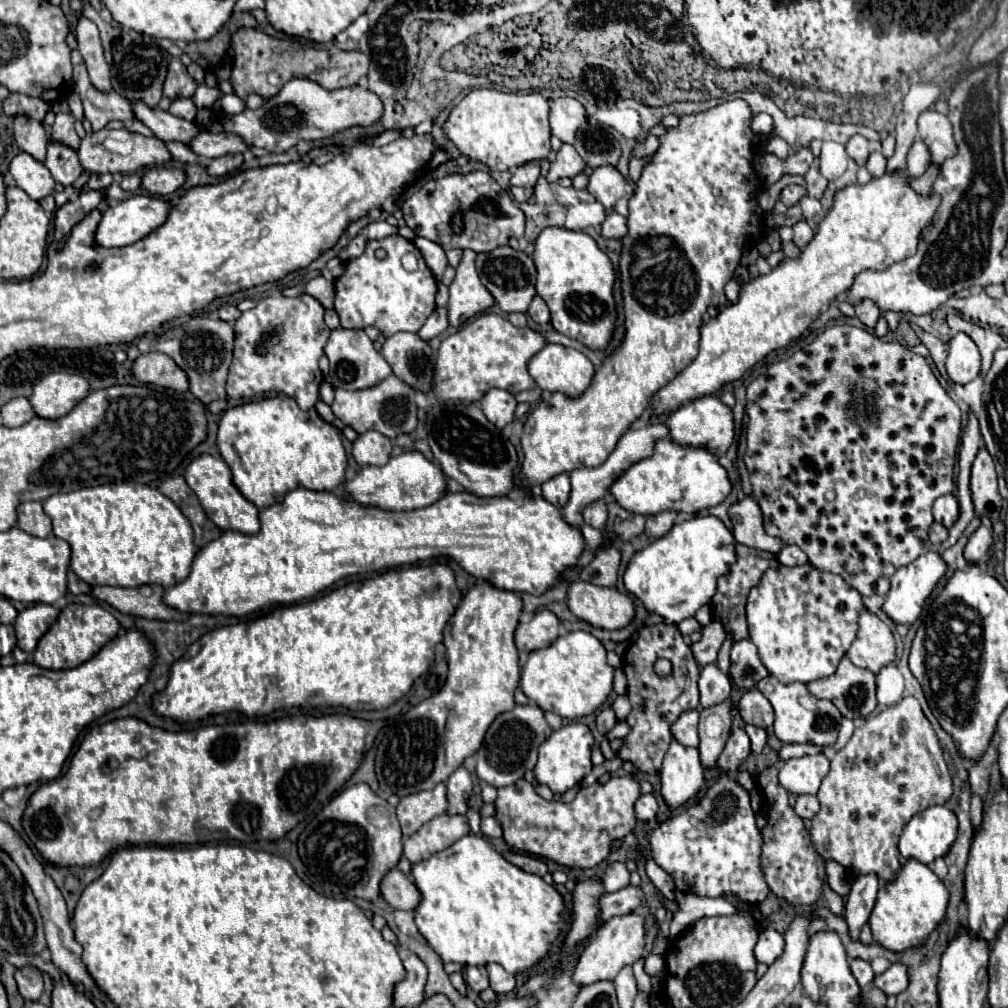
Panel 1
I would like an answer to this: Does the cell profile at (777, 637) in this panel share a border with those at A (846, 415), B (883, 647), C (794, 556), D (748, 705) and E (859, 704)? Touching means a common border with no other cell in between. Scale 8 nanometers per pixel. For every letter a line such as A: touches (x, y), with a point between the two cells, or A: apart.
A: touches (836, 573)
B: touches (857, 630)
C: touches (793, 565)
D: apart
E: touches (827, 675)

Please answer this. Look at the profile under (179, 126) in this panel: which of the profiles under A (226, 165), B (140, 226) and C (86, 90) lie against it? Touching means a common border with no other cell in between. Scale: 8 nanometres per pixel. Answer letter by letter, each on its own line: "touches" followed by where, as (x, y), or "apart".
A: apart
B: apart
C: touches (133, 111)

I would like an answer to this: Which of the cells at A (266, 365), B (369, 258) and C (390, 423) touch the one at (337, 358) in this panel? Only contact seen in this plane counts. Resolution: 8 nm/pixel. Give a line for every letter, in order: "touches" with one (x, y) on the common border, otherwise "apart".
A: touches (326, 343)
B: touches (350, 328)
C: touches (363, 387)

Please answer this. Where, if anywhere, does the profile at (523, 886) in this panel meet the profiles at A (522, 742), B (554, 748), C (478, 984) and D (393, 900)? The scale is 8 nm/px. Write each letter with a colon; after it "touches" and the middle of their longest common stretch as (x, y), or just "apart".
A: apart
B: apart
C: touches (474, 965)
D: touches (418, 891)

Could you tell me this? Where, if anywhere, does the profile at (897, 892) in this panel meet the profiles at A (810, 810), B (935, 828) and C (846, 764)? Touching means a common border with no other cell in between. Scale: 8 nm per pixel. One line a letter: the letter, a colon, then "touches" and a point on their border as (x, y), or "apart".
A: apart
B: touches (916, 859)
C: touches (895, 875)

